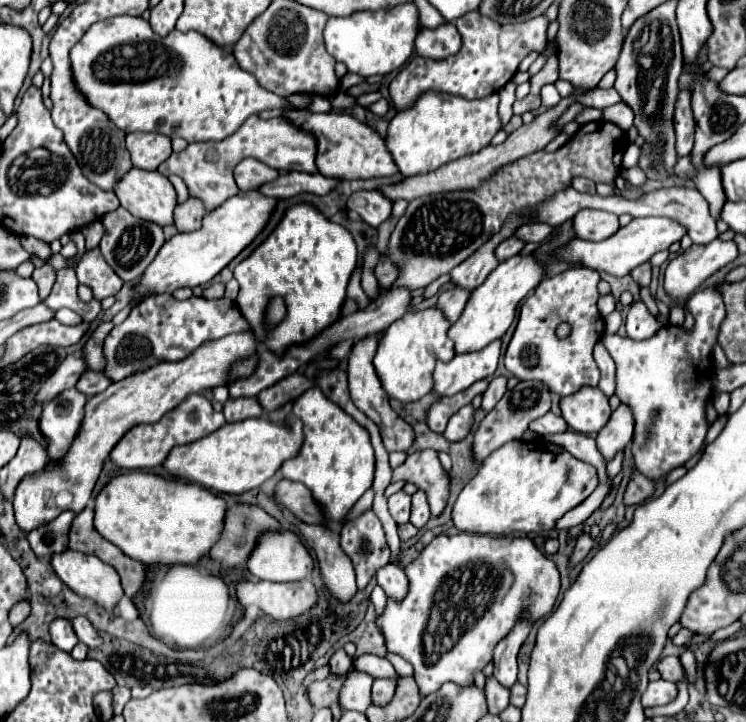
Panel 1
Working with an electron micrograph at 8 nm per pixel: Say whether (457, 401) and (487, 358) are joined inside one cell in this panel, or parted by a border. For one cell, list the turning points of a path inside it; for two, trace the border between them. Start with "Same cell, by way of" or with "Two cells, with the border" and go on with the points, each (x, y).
Two cells, with the border (439, 398), (442, 398), (443, 396), (453, 397), (454, 395), (460, 393), (460, 391), (468, 389), (468, 387), (476, 383), (476, 381), (487, 379)

